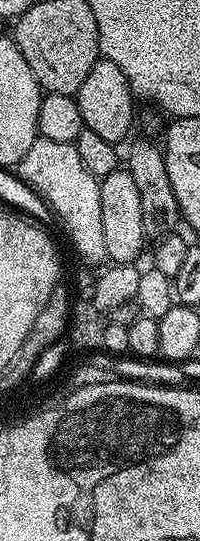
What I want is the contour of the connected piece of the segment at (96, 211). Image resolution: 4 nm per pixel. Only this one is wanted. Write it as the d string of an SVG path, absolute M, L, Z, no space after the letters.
M38 137L32 148L24 152L24 160L18 162L16 173L47 203L53 217L62 221L75 252L86 261L83 263L107 261L104 223L100 217L100 179L84 168L75 143L60 144L60 140Z

